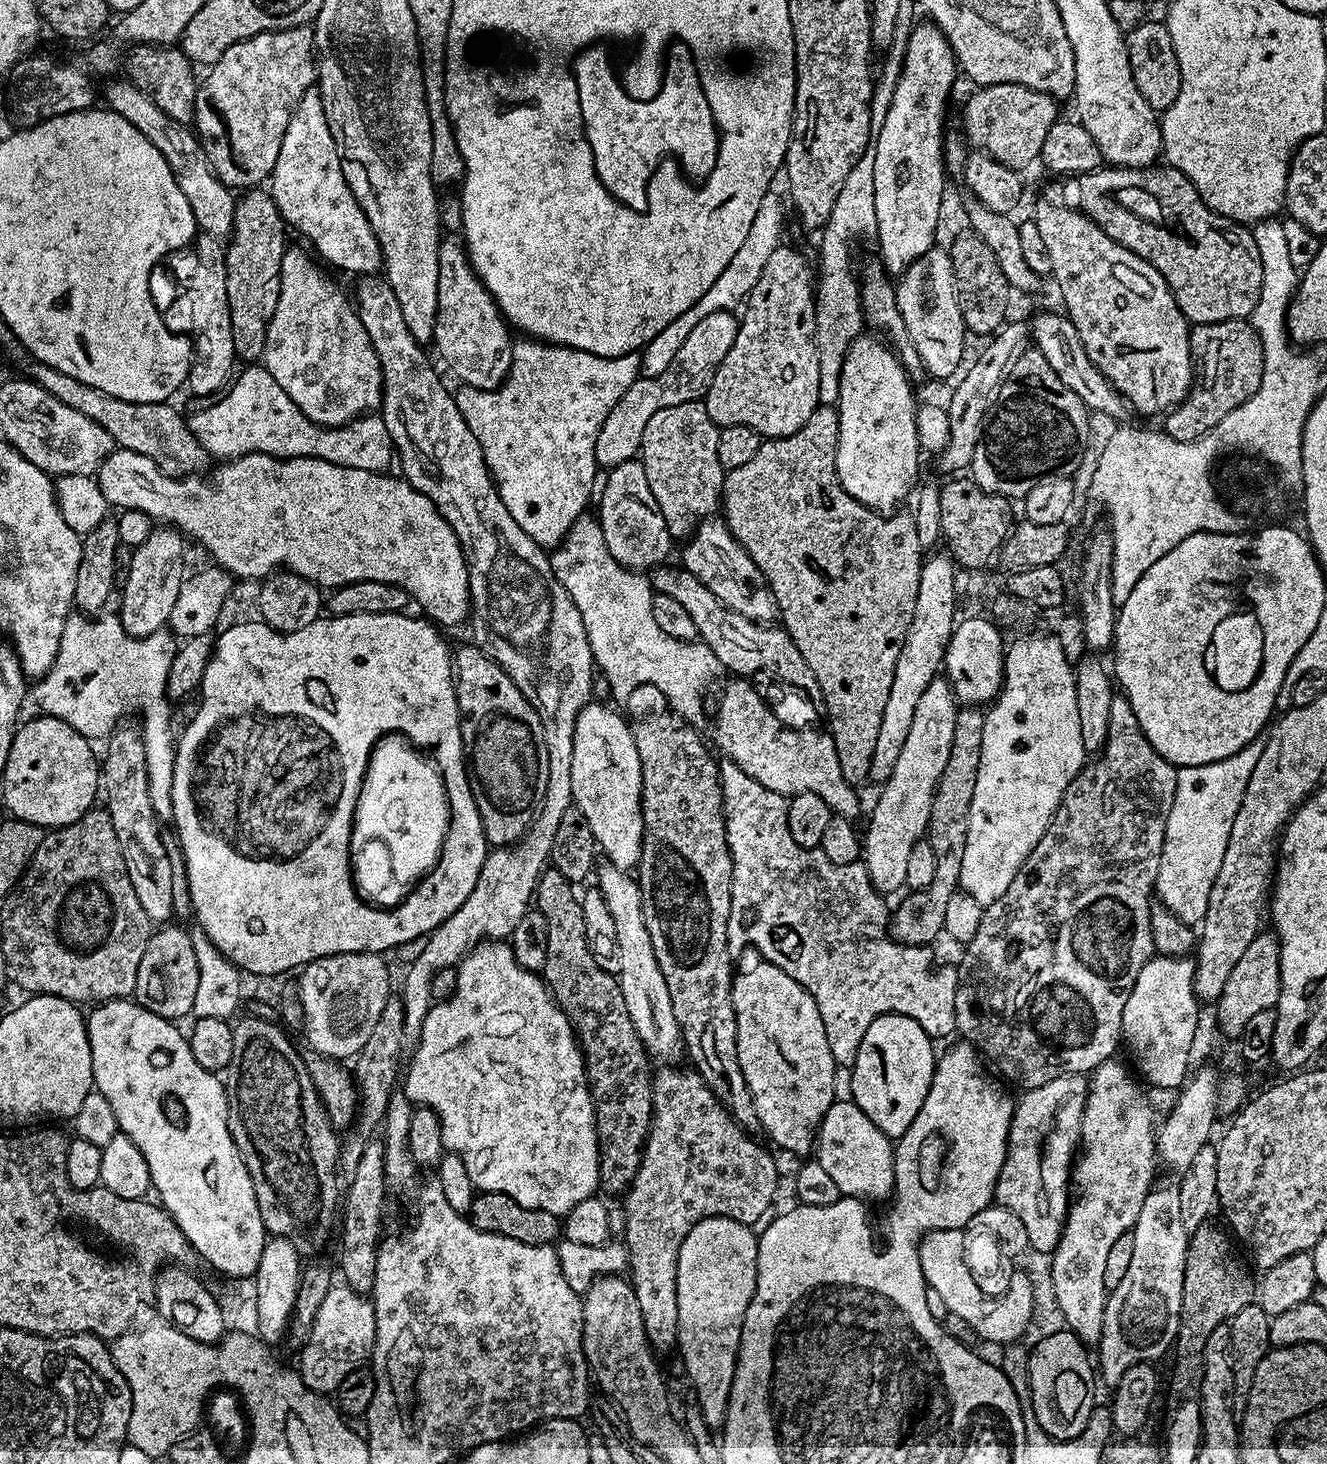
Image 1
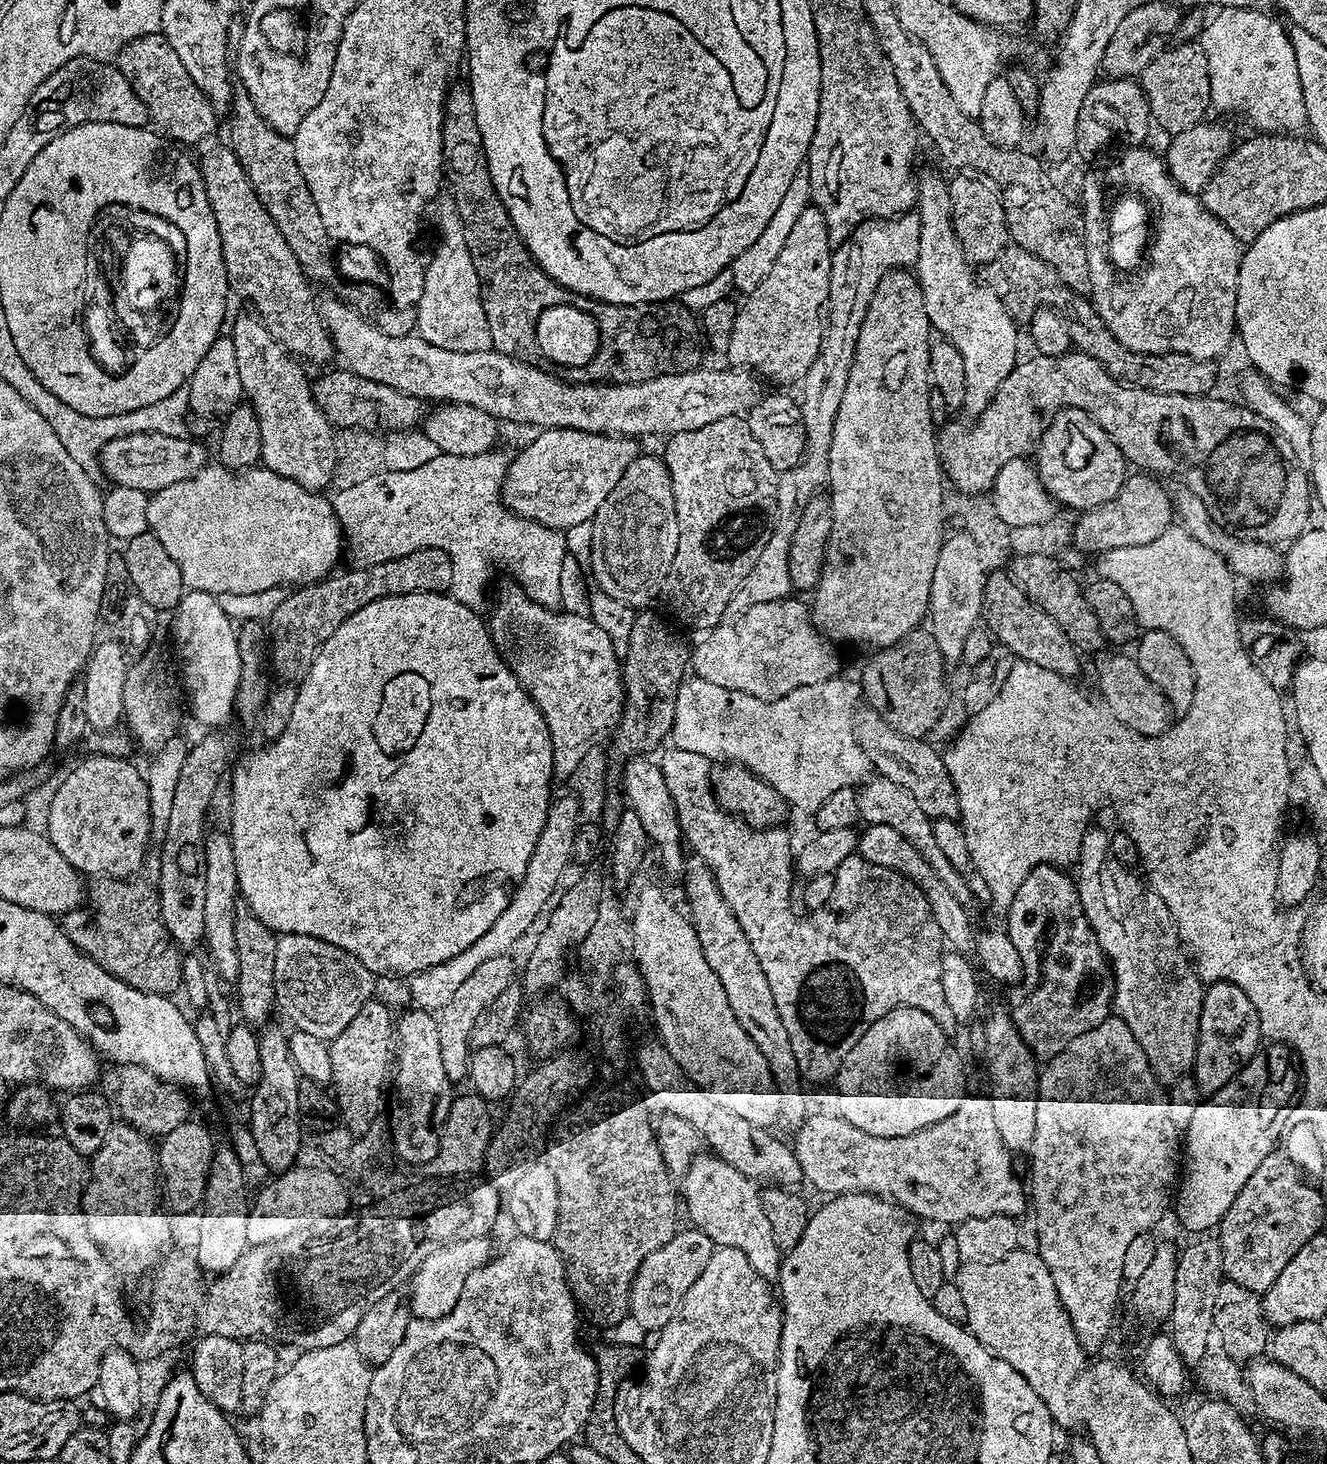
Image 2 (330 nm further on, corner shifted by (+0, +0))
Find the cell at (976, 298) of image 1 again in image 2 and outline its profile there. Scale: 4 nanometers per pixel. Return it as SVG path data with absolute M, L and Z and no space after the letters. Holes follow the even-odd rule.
M956 174L948 180L948 193L952 199L952 229L956 232L964 256L973 266L990 263L1002 250L1009 247L1010 237L1006 210L995 184L975 174Z

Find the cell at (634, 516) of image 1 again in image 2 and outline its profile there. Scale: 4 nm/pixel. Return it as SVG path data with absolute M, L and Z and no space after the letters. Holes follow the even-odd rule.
M641 454L636 457L634 462L630 462L630 466L626 466L626 474L622 474L622 478L618 478L618 486L614 486L614 490L610 490L610 494L606 494L606 502L602 502L602 506L598 506L596 517L592 519L592 529L594 530L594 542L592 543L590 576L595 587L606 590L606 594L610 594L610 598L633 606L647 605L644 603L647 600L654 599L655 596L657 599L658 593L663 589L664 579L668 577L668 571L674 562L674 554L678 550L678 514L674 510L674 490L670 482L668 468L659 455L647 456L647 454Z

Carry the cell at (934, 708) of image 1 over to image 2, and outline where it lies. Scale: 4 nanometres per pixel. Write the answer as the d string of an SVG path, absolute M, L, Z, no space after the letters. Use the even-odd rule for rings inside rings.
M964 530L945 535L944 544L938 550L938 563L934 566L934 582L930 582L930 602L927 619L932 620L930 631L942 658L946 662L963 661L969 651L968 639L982 620L984 610L984 581L977 542ZM968 648L968 649L967 649Z

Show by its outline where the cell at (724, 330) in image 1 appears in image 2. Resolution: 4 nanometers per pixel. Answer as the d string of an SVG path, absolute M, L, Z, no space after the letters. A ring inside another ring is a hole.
M545 428L535 434L537 436L529 442L528 448L511 457L508 473L500 485L500 495L511 512L557 530L578 526L578 522L592 521L598 506L606 502L606 494L610 494L610 490L618 486L618 478L626 474L626 466L630 466L630 462L634 462L642 452L641 441L631 436L610 436L573 428Z

